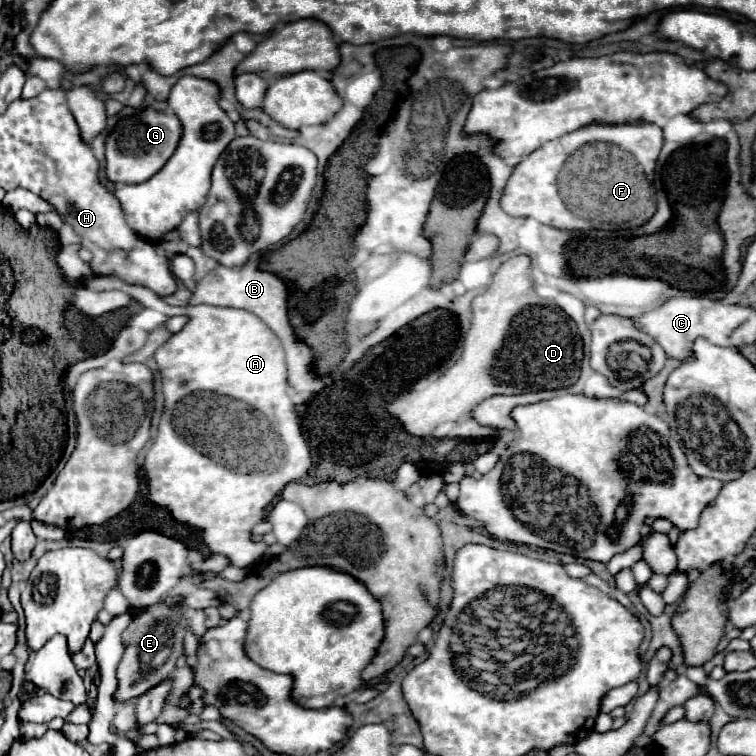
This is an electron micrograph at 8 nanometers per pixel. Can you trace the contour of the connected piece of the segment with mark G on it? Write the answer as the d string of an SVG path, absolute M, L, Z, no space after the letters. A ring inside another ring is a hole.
M149 108L145 112L121 120L109 134L105 144L107 178L117 184L139 184L149 180L171 158L171 154L179 146L181 136L183 136L183 126L175 114L159 114Z

